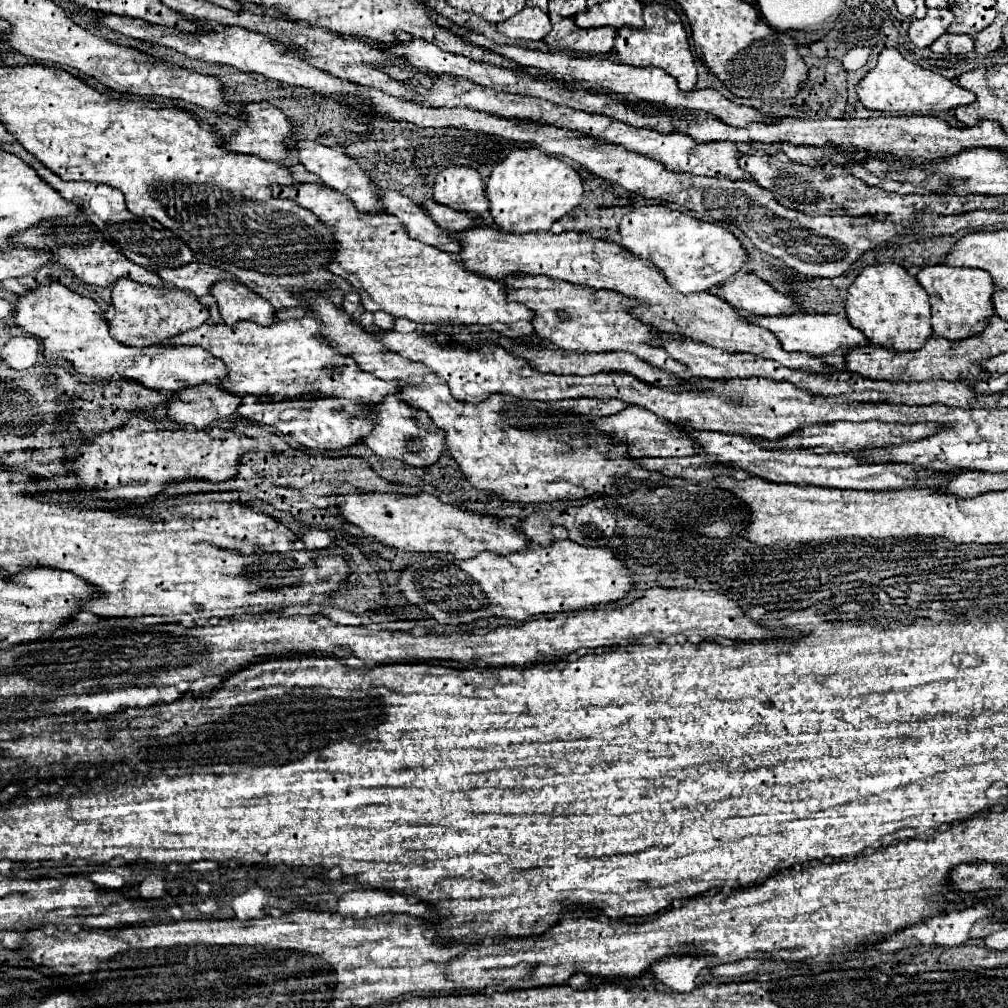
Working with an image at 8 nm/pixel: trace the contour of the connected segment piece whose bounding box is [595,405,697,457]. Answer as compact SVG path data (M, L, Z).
M631 405L615 415L597 419L595 427L613 435L615 443L619 441L627 443L629 457L685 457L697 453L697 445L687 435L681 435L681 431L677 431L675 425L669 425L665 419L659 419L651 411L645 411L643 407L637 405Z

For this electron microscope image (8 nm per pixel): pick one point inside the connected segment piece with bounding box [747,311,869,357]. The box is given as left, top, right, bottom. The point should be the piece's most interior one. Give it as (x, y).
(819, 335)

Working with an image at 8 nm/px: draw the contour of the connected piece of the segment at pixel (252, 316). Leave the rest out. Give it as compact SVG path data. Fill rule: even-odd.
M221 281L211 287L211 295L219 305L221 319L227 325L239 321L253 321L259 325L271 325L277 321L275 307L261 299L257 293L237 281Z

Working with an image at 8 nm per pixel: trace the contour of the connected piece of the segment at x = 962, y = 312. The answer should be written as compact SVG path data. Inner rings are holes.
M929 265L929 267L923 267L915 275L915 279L929 293L931 325L933 325L933 333L939 337L945 337L949 341L959 341L975 333L981 333L985 327L985 321L993 315L991 293L995 291L995 285L991 281L991 275L983 269Z

